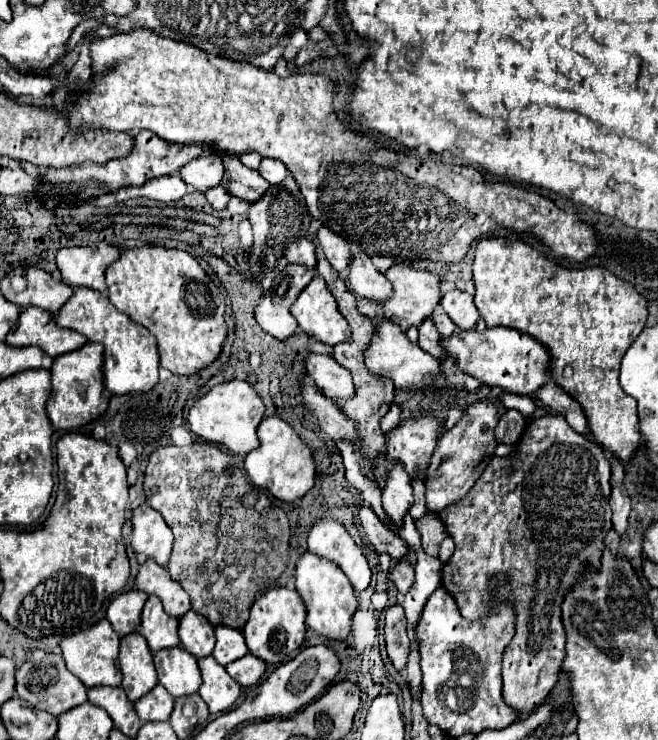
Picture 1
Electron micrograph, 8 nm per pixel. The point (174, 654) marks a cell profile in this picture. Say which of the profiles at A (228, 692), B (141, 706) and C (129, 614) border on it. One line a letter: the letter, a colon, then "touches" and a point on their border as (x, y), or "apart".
A: touches (200, 675)
B: touches (166, 689)
C: apart

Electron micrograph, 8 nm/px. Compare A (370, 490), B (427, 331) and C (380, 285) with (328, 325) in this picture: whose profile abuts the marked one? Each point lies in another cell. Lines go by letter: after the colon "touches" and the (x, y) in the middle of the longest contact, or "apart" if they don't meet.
A: touches (338, 308)
B: apart
C: apart

